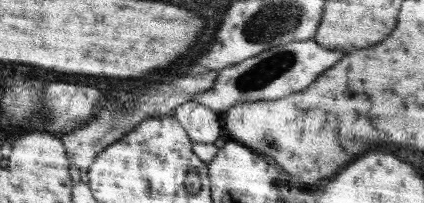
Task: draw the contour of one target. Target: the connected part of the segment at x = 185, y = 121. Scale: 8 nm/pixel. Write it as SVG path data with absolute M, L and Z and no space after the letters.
M195 100L180 105L173 114L192 142L214 143L223 132L221 114Z

